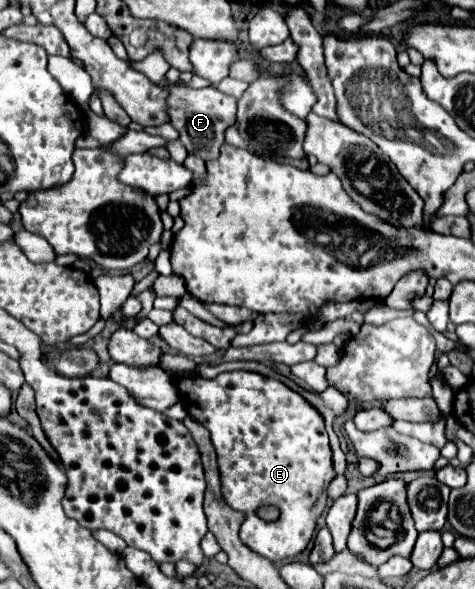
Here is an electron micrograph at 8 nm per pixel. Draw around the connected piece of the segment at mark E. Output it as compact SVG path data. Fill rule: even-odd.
M192 372L174 376L174 384L188 416L200 420L200 424L204 424L210 432L212 444L218 454L222 496L228 506L244 514L240 540L250 550L272 562L294 560L308 548L318 526L318 518L328 508L328 484L336 476L336 472L332 470L332 450L320 412L304 396L300 396L280 380L256 372L222 372L212 380ZM262 506L276 506L280 510L278 520L262 520L256 514Z

